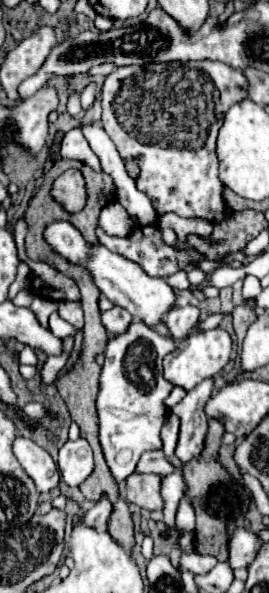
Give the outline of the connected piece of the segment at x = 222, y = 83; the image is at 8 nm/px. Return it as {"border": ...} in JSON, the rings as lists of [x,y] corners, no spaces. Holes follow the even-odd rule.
{"border":[[[212,60],[122,66],[108,74],[102,88],[102,128],[114,140],[124,160],[138,158],[140,176],[136,178],[136,186],[154,202],[154,210],[160,216],[174,212],[178,216],[204,218],[210,222],[220,222],[230,216],[222,198],[214,150],[224,114],[232,104],[248,96],[246,86],[246,78],[240,70]],[[204,74],[208,74],[212,86],[218,90],[218,100],[214,104],[210,104],[210,90],[206,96]]]}

